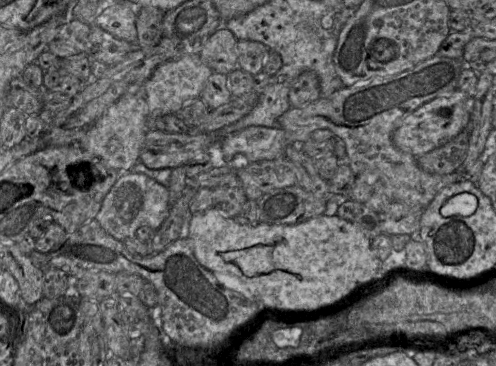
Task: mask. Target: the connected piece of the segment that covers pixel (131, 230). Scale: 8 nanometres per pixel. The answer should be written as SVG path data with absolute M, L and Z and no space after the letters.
M121 173L105 196L100 211L95 217L101 227L112 237L124 241L136 235L142 225L157 230L168 217L171 208L169 189L142 173Z

